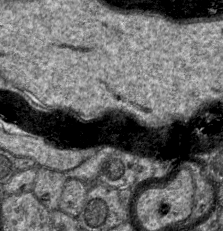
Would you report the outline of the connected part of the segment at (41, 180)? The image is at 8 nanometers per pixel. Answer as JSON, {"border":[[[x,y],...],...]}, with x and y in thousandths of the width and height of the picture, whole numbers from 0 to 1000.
{"border":[[[170,723],[143,831],[215,909],[256,909],[300,775],[287,745]]]}

